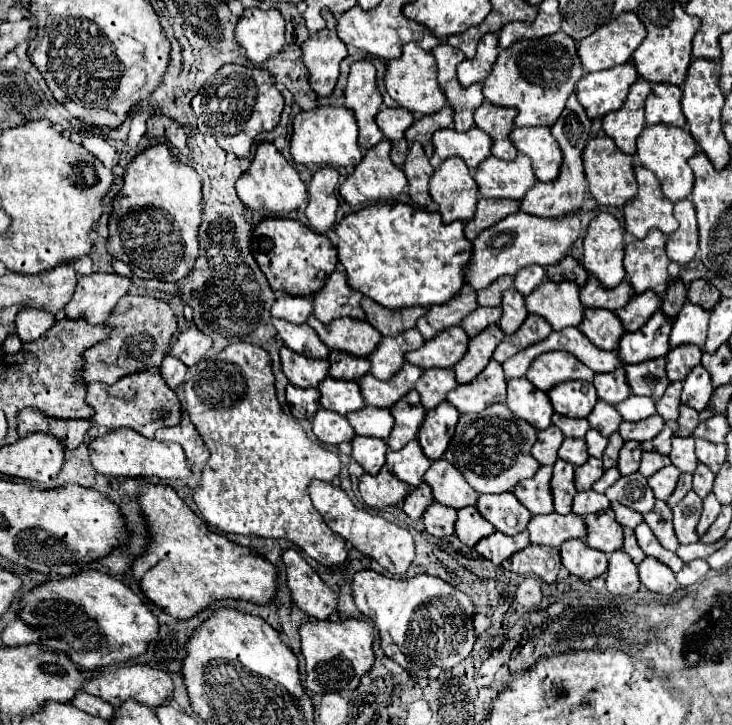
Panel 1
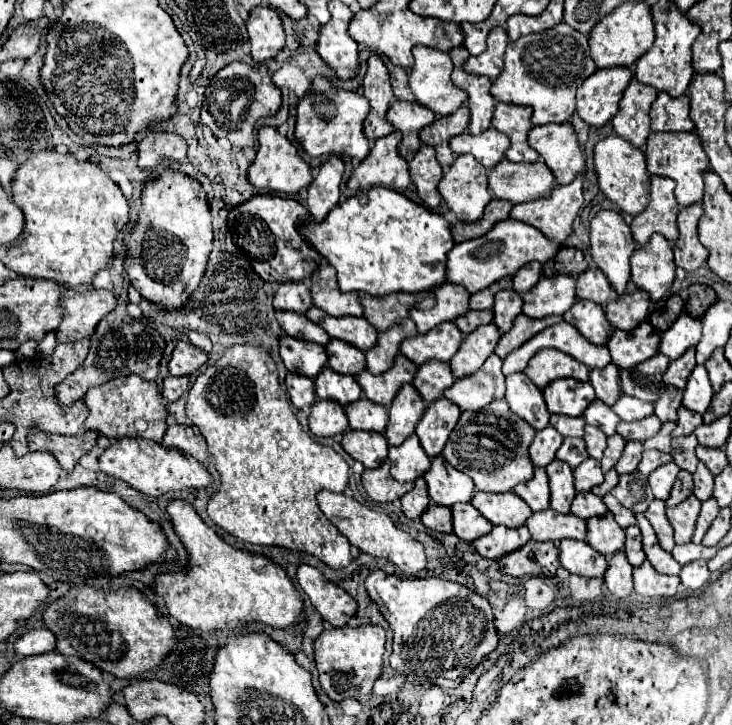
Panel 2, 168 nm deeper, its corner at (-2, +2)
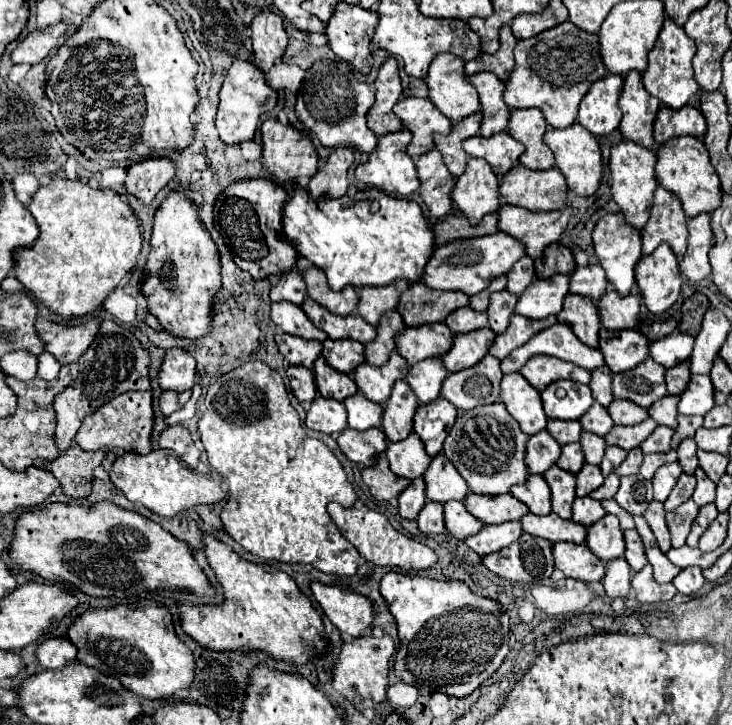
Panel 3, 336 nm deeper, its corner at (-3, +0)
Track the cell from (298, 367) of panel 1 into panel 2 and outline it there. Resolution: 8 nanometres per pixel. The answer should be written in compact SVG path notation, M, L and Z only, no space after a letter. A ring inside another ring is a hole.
M288 335L280 337L280 357L290 373L306 375L310 379L326 365L326 351L322 345Z

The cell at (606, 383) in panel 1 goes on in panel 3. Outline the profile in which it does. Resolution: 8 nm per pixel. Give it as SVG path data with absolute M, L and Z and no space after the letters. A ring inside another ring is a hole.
M607 365L591 371L591 383L589 383L593 397L597 403L601 403L603 407L609 407L613 403L613 393L611 393L611 371L607 369Z

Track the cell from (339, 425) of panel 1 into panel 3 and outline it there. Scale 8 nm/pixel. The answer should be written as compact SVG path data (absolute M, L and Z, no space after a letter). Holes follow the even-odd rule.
M315 397L311 409L307 411L305 425L313 431L335 435L347 427L347 411L345 405L335 399Z

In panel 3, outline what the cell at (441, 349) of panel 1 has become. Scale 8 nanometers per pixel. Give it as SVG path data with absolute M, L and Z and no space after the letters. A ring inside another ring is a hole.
M433 323L423 327L407 327L395 337L395 347L409 365L415 365L429 357L443 357L453 345L453 333L445 323Z

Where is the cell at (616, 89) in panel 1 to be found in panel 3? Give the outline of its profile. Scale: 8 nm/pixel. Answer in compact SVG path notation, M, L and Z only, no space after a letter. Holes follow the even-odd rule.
M607 75L607 77L603 77L603 81L595 81L595 85L591 85L591 89L587 91L587 95L583 97L583 101L579 105L579 119L577 121L597 137L609 135L613 129L617 129L619 121L621 121L621 109L617 107L621 87L623 87L621 75Z

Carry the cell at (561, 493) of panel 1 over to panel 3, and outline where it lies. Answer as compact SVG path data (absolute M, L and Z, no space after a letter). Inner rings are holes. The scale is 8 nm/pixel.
M553 465L551 469L545 471L543 477L551 487L553 511L559 517L569 519L571 517L571 505L573 505L573 499L575 499L575 475L559 469L557 465Z

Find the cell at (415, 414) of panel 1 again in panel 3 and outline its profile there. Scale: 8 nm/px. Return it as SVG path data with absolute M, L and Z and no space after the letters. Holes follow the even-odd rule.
M397 381L395 389L385 403L383 413L383 431L389 441L399 441L409 437L413 431L413 415L419 407L415 393L411 391L407 381Z

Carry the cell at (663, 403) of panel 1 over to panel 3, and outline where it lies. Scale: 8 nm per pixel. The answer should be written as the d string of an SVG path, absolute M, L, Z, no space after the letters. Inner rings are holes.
M665 395L663 399L659 399L657 403L653 403L649 407L649 415L659 425L667 425L667 427L675 429L677 427L677 403L679 403L677 395Z

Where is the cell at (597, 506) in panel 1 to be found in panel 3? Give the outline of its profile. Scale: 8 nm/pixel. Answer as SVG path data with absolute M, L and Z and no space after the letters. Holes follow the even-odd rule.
M575 497L573 501L573 521L583 523L583 525L593 525L605 515L605 509L601 507L599 501L591 497Z

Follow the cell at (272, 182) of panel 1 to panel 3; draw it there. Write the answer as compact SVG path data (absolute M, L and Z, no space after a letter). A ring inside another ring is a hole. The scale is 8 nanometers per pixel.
M267 119L261 125L261 135L263 135L263 169L277 181L277 183L287 183L287 181L297 181L299 177L313 177L317 173L317 153L313 149L313 143L299 133L291 125L281 125L275 119Z

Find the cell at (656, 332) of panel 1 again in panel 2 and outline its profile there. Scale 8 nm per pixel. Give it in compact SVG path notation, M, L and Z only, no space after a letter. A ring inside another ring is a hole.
M640 323L634 331L614 331L608 339L608 349L612 355L612 363L620 369L630 369L654 353L658 353L660 333L650 327L650 323Z

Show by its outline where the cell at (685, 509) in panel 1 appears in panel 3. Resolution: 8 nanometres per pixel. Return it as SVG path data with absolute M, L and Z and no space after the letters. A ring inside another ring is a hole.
M689 499L683 505L679 505L675 511L667 513L667 525L669 525L669 531L671 531L673 547L683 547L685 545L689 529L693 525L695 517L697 517L697 511L699 511L699 507L695 505L693 499Z

